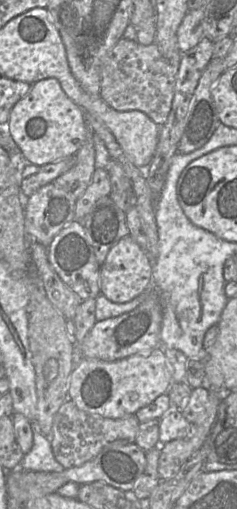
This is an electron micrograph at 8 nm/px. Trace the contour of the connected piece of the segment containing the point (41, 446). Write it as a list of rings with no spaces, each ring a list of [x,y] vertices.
[[[36,430],[33,446],[24,454],[18,468],[26,472],[61,472],[64,470],[53,455],[50,441]]]

